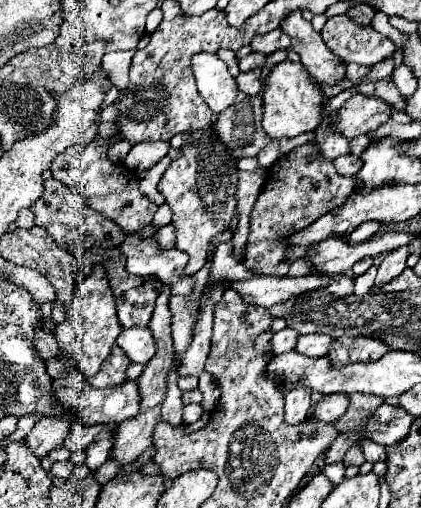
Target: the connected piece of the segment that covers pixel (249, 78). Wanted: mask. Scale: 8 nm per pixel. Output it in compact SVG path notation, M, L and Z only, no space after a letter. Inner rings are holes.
M260 69L258 71L248 71L248 73L240 73L236 77L236 83L238 83L238 89L246 95L258 95L262 91L262 85L260 85Z

